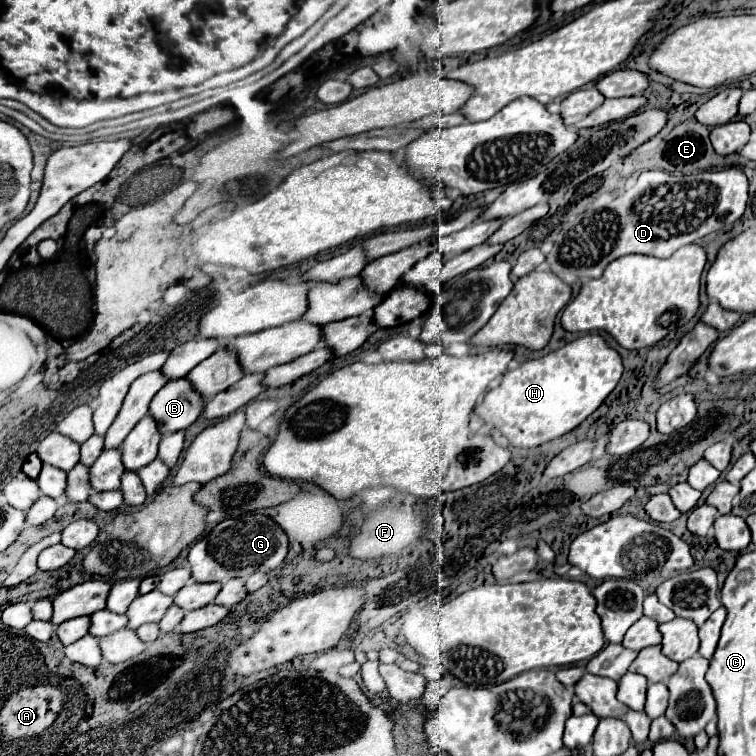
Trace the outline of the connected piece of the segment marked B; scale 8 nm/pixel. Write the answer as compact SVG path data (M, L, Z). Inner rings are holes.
M185 378L167 382L149 404L149 414L161 434L185 430L203 412L203 398Z

